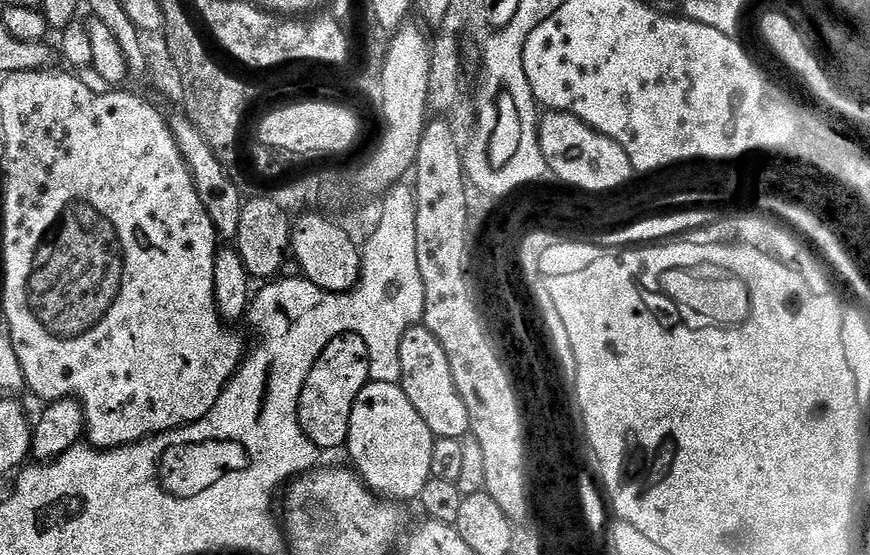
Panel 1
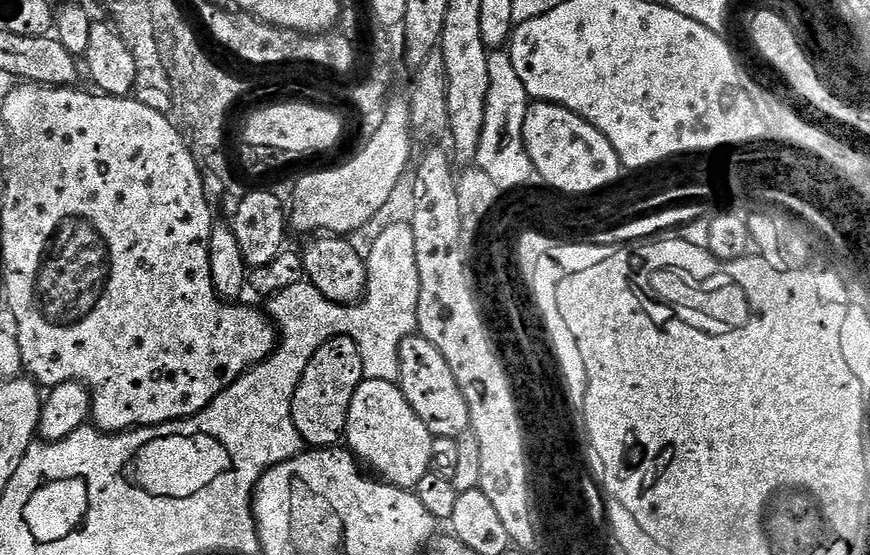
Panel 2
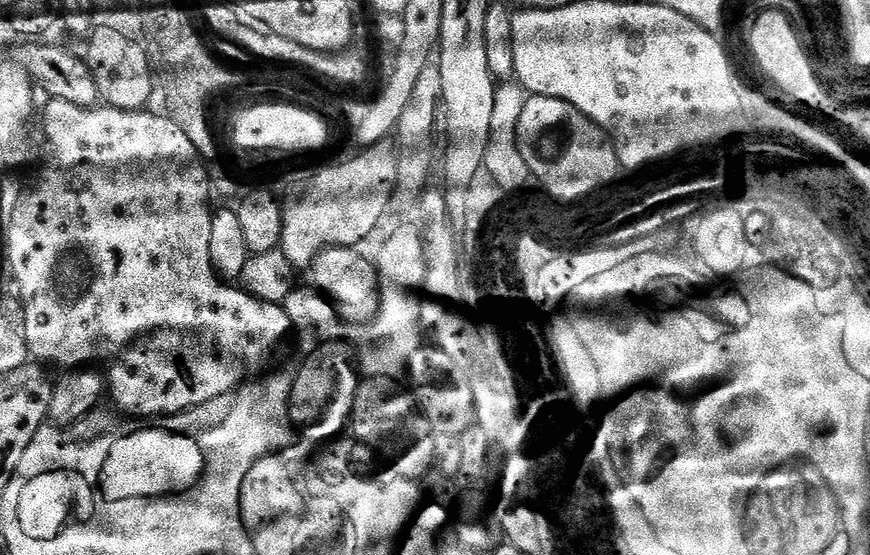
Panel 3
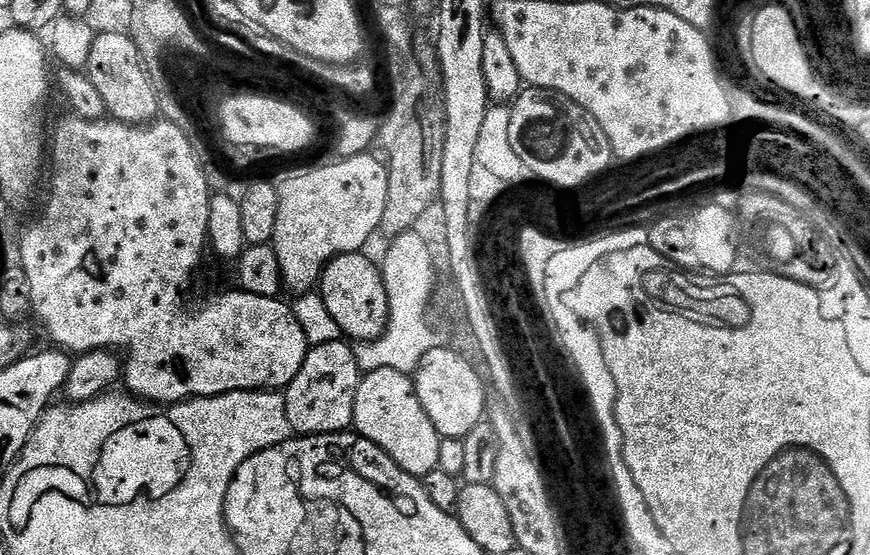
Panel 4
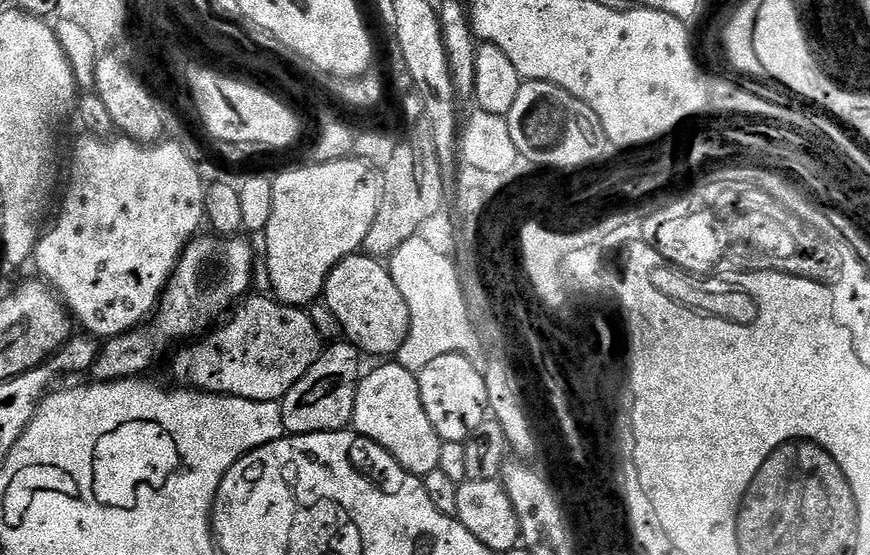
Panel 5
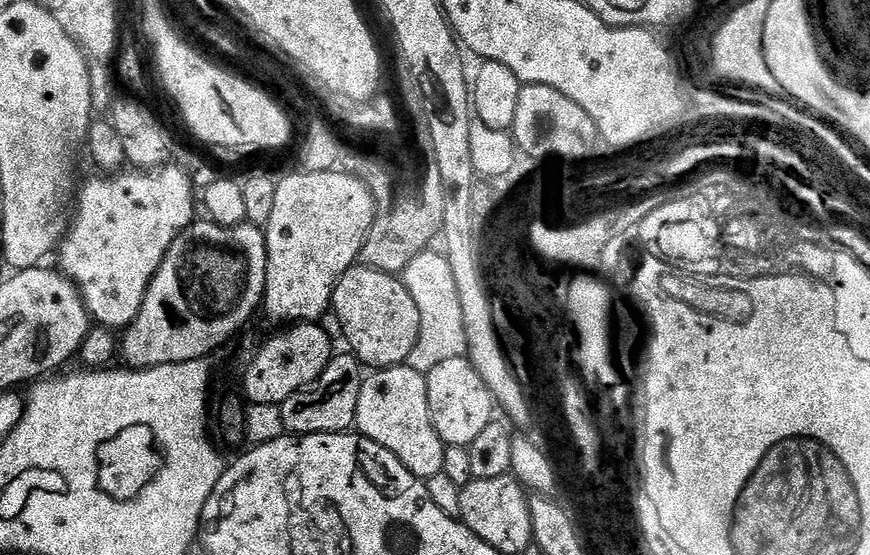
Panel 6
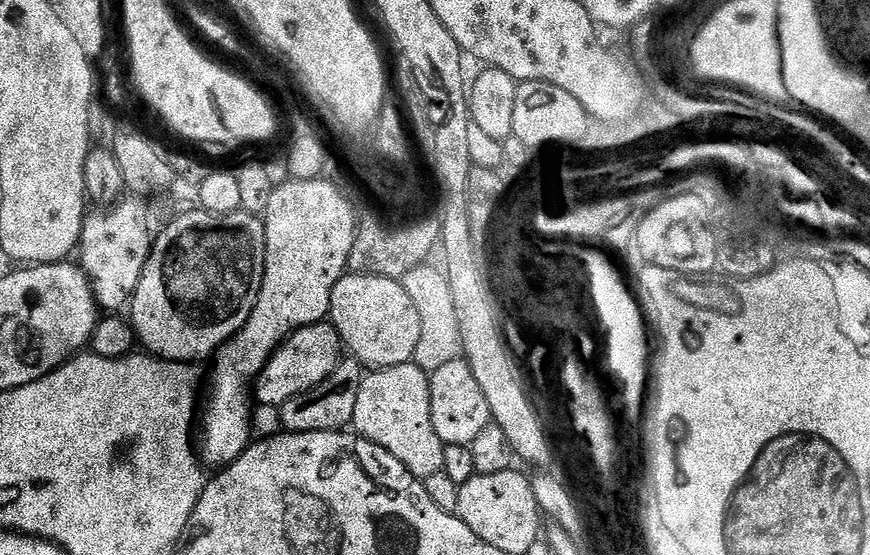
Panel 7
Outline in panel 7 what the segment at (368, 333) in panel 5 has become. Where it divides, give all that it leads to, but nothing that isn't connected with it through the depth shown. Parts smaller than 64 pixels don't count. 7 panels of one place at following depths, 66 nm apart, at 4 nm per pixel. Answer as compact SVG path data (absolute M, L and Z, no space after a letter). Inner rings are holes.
M346 274L334 286L330 322L338 330L340 343L368 370L393 368L409 363L418 350L422 326L418 310L399 279Z

